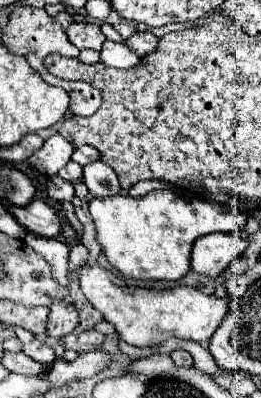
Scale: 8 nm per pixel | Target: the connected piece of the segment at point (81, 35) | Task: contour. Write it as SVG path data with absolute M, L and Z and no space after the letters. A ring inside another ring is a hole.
M72 23L68 29L66 29L66 35L70 39L70 43L74 47L78 47L80 51L82 49L94 49L94 51L100 51L102 43L104 43L104 35L100 31L98 25L94 23Z

